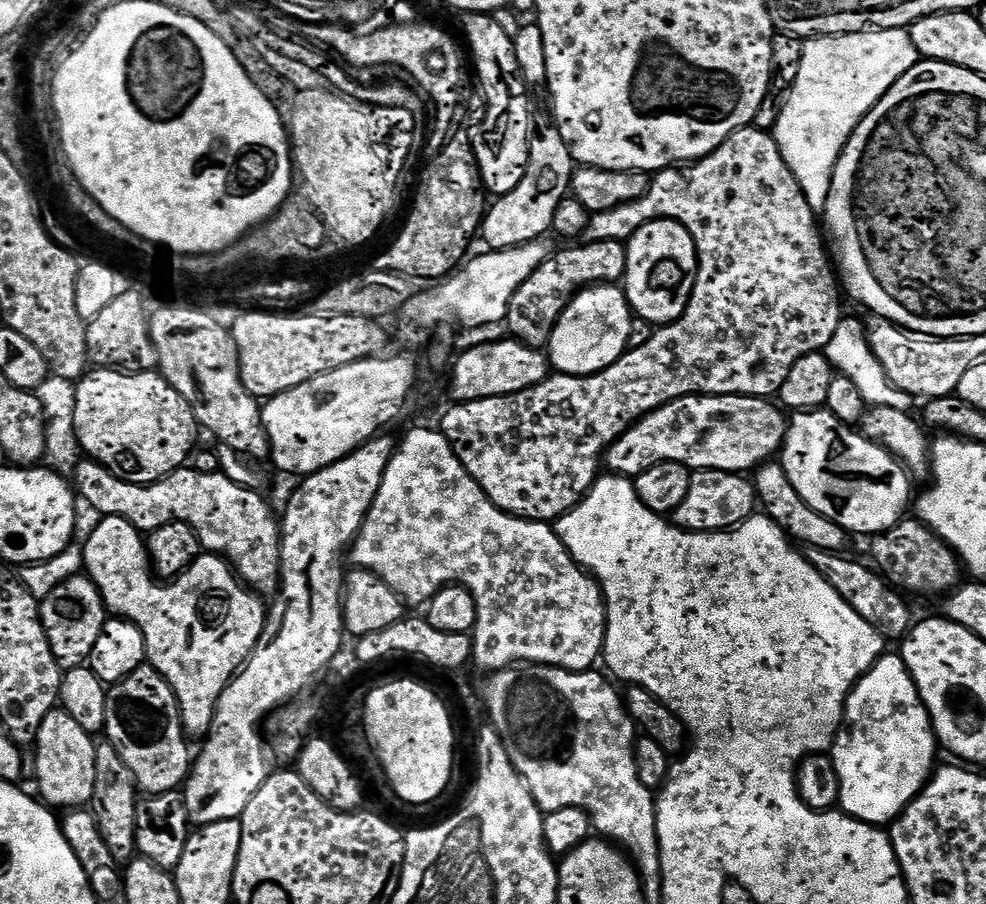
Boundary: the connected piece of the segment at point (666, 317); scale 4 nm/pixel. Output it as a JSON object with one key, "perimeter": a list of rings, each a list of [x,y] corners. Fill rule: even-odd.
{"perimeter":[[[652,220],[626,241],[628,257],[622,287],[628,304],[639,319],[653,326],[674,322],[686,310],[694,290],[698,258],[694,238],[673,220]]]}

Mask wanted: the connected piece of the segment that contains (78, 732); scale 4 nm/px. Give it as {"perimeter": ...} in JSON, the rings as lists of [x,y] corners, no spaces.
{"perimeter":[[[54,710],[42,718],[42,726],[34,733],[36,740],[36,784],[43,803],[53,809],[75,810],[92,803],[94,794],[94,750],[97,741],[93,733],[82,730],[70,714]]]}

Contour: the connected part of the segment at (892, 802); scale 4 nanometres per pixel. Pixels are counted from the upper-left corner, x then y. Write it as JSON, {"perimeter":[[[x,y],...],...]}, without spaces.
{"perimeter":[[[885,654],[865,676],[861,676],[844,704],[844,719],[839,728],[830,745],[830,755],[834,770],[838,770],[840,783],[839,807],[855,820],[877,826],[891,825],[893,820],[900,817],[902,810],[910,806],[913,798],[928,785],[938,764],[936,731],[932,728],[932,719],[918,694],[914,678],[904,665],[903,655]]]}

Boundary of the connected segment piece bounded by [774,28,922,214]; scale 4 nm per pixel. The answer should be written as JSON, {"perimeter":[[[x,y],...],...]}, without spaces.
{"perimeter":[[[908,28],[818,36],[805,43],[798,78],[784,101],[774,135],[813,212],[823,213],[838,158],[864,115],[921,59]]]}

